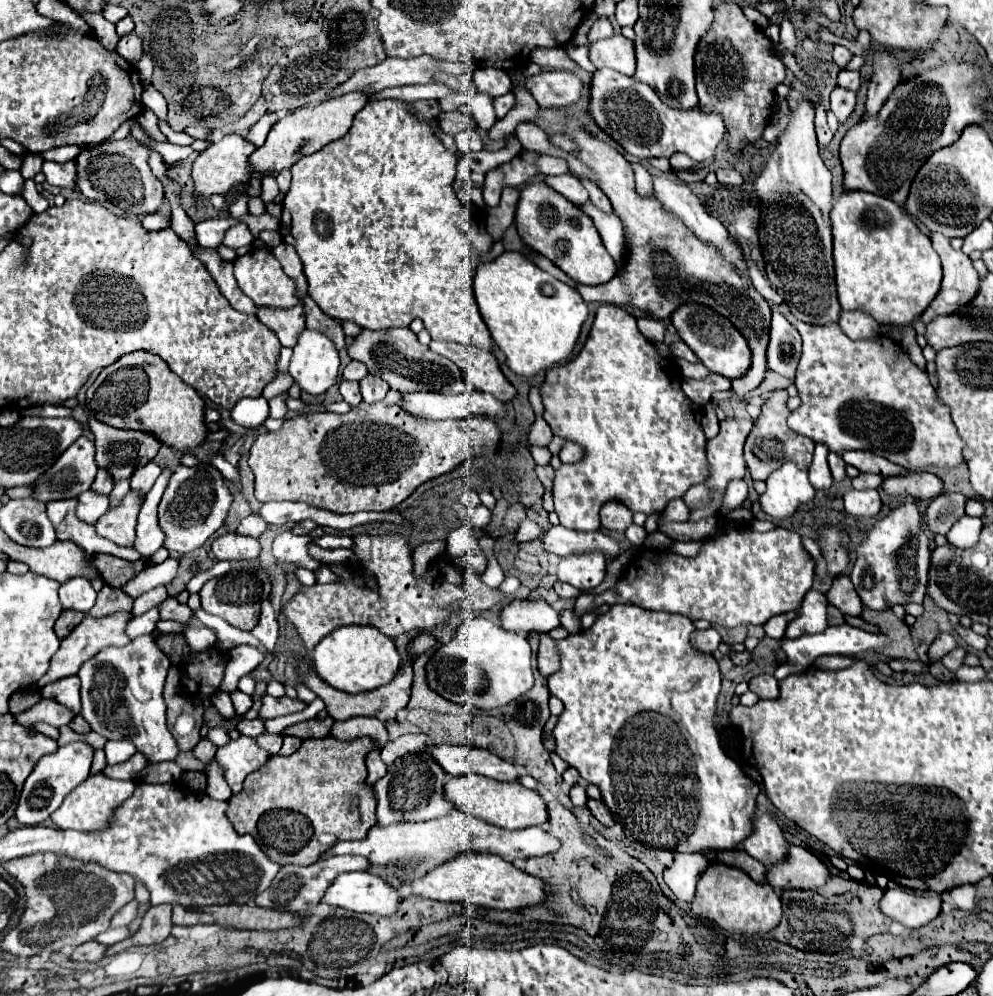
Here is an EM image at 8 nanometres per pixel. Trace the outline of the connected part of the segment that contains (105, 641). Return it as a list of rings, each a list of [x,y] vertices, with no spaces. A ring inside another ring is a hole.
[[[116,612],[116,614],[104,616],[104,618],[94,618],[94,616],[86,614],[84,620],[62,640],[58,652],[50,660],[50,670],[46,672],[46,676],[42,680],[38,680],[38,686],[42,688],[42,686],[46,686],[46,684],[50,684],[50,682],[54,682],[58,678],[74,676],[82,662],[90,660],[90,656],[94,656],[96,652],[100,652],[106,646],[124,646],[124,644],[128,644],[130,638],[126,634],[126,626],[128,626],[130,620],[132,620],[130,612]]]

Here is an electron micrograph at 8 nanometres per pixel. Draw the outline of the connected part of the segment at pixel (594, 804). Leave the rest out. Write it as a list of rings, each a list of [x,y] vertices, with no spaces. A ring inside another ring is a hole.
[[[588,800],[586,802],[586,806],[588,806],[588,810],[592,812],[592,816],[598,820],[598,822],[602,822],[604,826],[614,826],[614,820],[612,820],[612,816],[610,816],[610,812],[606,810],[606,806],[600,802],[600,800]]]

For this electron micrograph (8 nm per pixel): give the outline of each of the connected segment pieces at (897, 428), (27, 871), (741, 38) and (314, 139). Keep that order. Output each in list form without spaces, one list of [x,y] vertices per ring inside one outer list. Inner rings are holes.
[[[768,304],[770,308],[778,308],[778,312],[782,312],[786,320],[794,324],[804,340],[802,358],[794,380],[802,406],[788,416],[790,430],[804,434],[814,442],[826,444],[830,452],[840,454],[846,450],[868,450],[908,470],[930,464],[940,468],[952,468],[962,462],[964,444],[954,428],[950,410],[944,404],[938,404],[936,390],[930,384],[928,374],[920,370],[894,340],[884,334],[874,336],[874,340],[850,340],[842,332],[842,328],[838,328],[838,324],[806,324],[798,320],[784,304]]]
[[[34,854],[4,862],[4,868],[26,888],[26,910],[20,924],[8,932],[2,942],[6,952],[20,958],[56,952],[64,946],[80,946],[94,940],[110,928],[114,914],[134,900],[136,880],[130,874],[110,872],[98,864],[82,864],[78,860],[56,854]]]
[[[722,2],[714,8],[714,22],[710,32],[702,36],[696,48],[696,90],[702,110],[720,112],[730,132],[730,148],[740,150],[746,142],[762,136],[764,124],[772,114],[776,102],[774,88],[784,80],[784,64],[768,52],[768,38],[764,32],[746,20],[740,6]]]
[[[350,92],[346,96],[338,96],[336,100],[322,100],[314,106],[300,106],[300,108],[288,112],[282,120],[278,120],[272,126],[268,140],[250,154],[250,160],[248,160],[250,180],[248,180],[248,184],[234,188],[234,192],[226,192],[224,200],[230,204],[242,196],[248,196],[248,188],[250,188],[252,178],[278,176],[282,170],[292,168],[292,164],[296,164],[298,158],[302,158],[306,154],[314,154],[320,148],[324,148],[326,144],[340,140],[350,130],[356,112],[360,112],[368,104],[368,100],[370,100],[370,96],[362,96],[362,92]]]

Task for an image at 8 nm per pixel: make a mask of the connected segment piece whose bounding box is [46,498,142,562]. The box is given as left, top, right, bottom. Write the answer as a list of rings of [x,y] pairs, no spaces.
[[[70,498],[70,500],[54,500],[54,502],[48,502],[46,504],[48,518],[50,518],[50,522],[52,522],[54,530],[56,530],[58,540],[72,540],[88,556],[98,554],[98,552],[106,552],[106,554],[124,558],[128,562],[134,562],[134,560],[140,560],[142,558],[134,548],[122,548],[122,546],[118,546],[118,544],[114,544],[114,542],[110,542],[106,538],[100,538],[94,532],[94,526],[84,524],[82,520],[78,520],[76,514],[74,514],[76,504],[78,504],[76,498]]]

